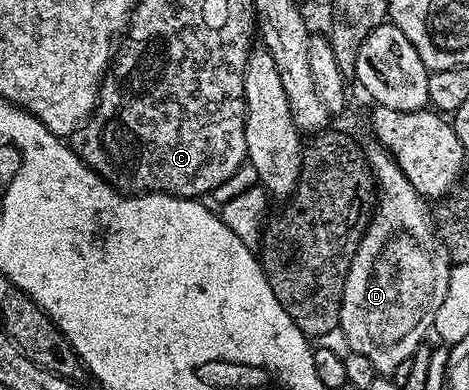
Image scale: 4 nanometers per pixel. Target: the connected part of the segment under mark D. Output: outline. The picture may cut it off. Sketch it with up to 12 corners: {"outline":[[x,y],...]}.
{"outline":[[378,146],[377,203],[339,328],[395,374],[432,331],[452,263],[428,201]]}

